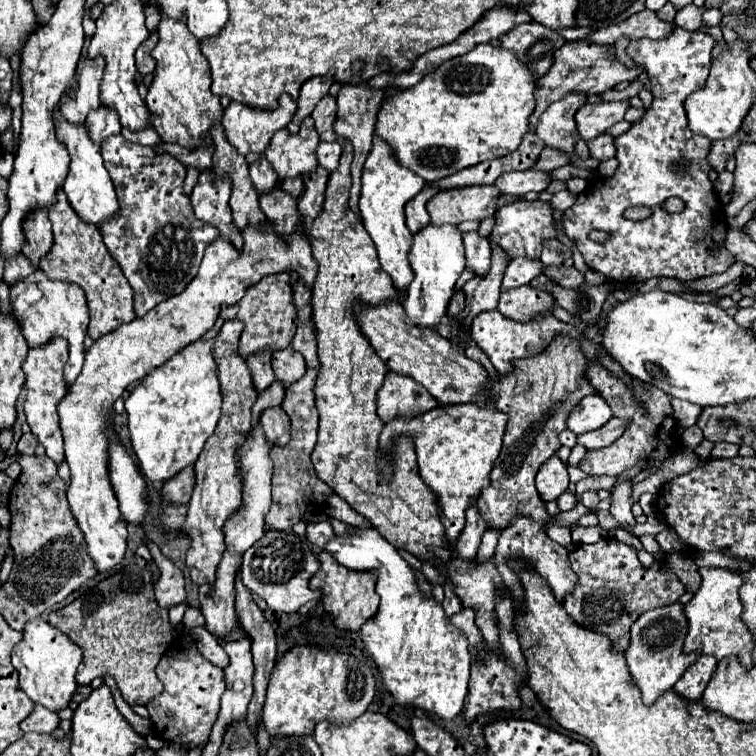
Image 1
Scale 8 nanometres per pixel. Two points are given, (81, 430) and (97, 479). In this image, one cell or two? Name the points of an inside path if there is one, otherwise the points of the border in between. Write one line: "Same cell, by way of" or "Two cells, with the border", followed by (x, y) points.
Same cell, by way of (91, 456)

